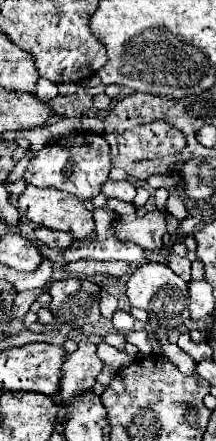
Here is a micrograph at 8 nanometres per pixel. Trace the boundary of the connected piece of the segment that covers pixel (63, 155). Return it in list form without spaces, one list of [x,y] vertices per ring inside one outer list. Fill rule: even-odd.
[[[80,131],[74,135],[72,143],[64,141],[54,141],[46,143],[40,151],[32,155],[28,161],[28,169],[24,173],[26,183],[32,183],[36,187],[54,187],[66,193],[76,195],[78,199],[92,199],[100,193],[100,185],[108,181],[110,173],[110,147],[100,133],[88,133]]]

